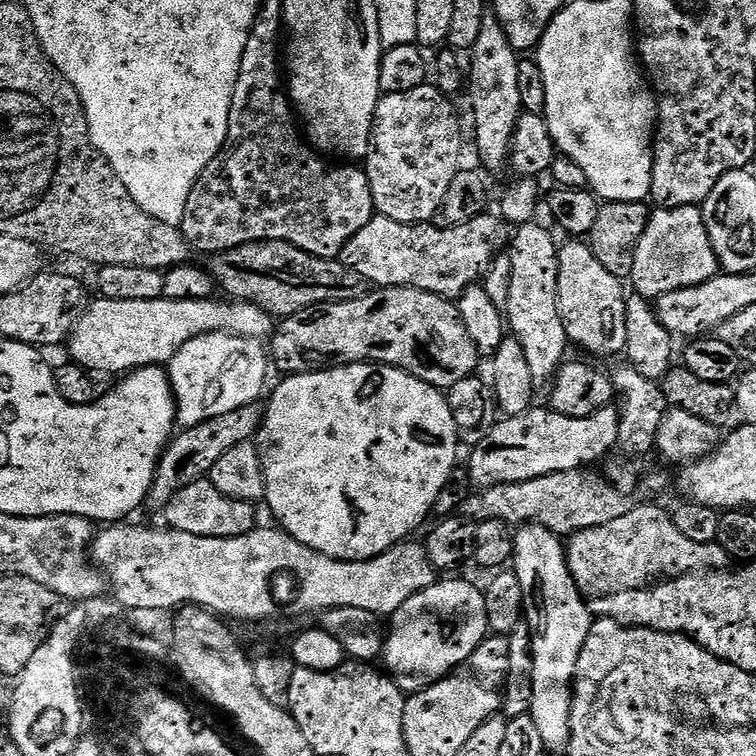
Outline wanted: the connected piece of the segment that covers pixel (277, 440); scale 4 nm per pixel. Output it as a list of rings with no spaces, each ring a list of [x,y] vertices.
[[[346,364],[335,368],[324,368],[320,372],[303,372],[297,376],[285,375],[284,380],[267,397],[264,422],[254,437],[260,449],[260,461],[264,467],[264,500],[270,511],[276,515],[275,523],[283,528],[302,546],[318,550],[335,560],[369,560],[396,544],[403,544],[411,532],[416,532],[424,524],[424,519],[433,515],[438,494],[442,486],[451,478],[458,467],[456,448],[461,447],[460,436],[454,426],[454,414],[450,414],[447,395],[441,389],[430,386],[410,374],[385,364]]]

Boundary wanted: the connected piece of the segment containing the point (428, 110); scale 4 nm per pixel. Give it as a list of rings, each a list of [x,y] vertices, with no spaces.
[[[428,82],[414,90],[406,90],[406,94],[381,95],[374,110],[372,147],[366,157],[370,190],[379,215],[403,224],[427,224],[437,219],[446,190],[450,190],[450,182],[454,182],[456,173],[462,168],[460,151],[464,148],[464,140],[460,137],[460,116],[452,104],[455,103]]]

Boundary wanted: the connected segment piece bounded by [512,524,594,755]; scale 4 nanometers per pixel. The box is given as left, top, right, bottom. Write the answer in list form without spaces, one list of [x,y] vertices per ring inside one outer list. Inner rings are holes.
[[[540,524],[521,525],[514,534],[515,554],[512,570],[518,575],[524,600],[524,620],[532,632],[532,653],[534,654],[534,697],[529,716],[534,718],[534,726],[541,735],[545,751],[549,754],[563,755],[570,738],[570,706],[572,705],[572,680],[576,676],[578,655],[585,645],[586,638],[594,623],[591,608],[574,582],[569,566],[556,568],[552,564],[552,548],[540,548]]]

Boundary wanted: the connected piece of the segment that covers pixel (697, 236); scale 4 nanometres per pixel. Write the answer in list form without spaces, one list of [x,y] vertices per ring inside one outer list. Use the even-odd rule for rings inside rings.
[[[697,205],[655,209],[635,248],[633,288],[639,295],[657,300],[674,290],[701,285],[719,275],[719,260],[710,246],[703,209]]]

